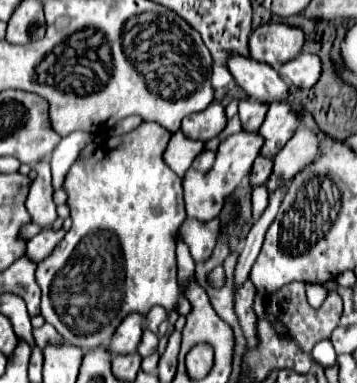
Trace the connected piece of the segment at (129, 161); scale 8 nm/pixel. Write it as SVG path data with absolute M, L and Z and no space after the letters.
M141 122L133 132L129 134L123 134L123 136L111 136L103 146L99 146L89 158L85 158L83 162L77 160L67 176L65 176L65 182L63 182L63 190L67 192L67 206L71 210L71 220L73 220L73 226L71 230L65 234L65 238L57 244L57 248L53 250L53 254L45 260L41 260L37 264L37 284L41 286L41 314L45 318L45 322L53 324L55 330L67 340L71 342L73 346L79 346L83 350L89 350L89 348L97 348L97 346L105 346L109 344L115 328L119 326L119 322L137 312L141 316L147 316L147 312L153 308L153 306L163 306L167 308L167 312L179 304L179 314L189 314L191 312L191 302L185 300L185 298L179 298L179 288L177 288L177 266L175 266L175 236L177 236L177 228L181 226L183 218L187 218L185 214L185 206L183 206L183 188L181 188L181 178L165 164L163 160L163 152L167 148L167 142L171 138L171 132L167 128L163 128L161 124L157 122Z

